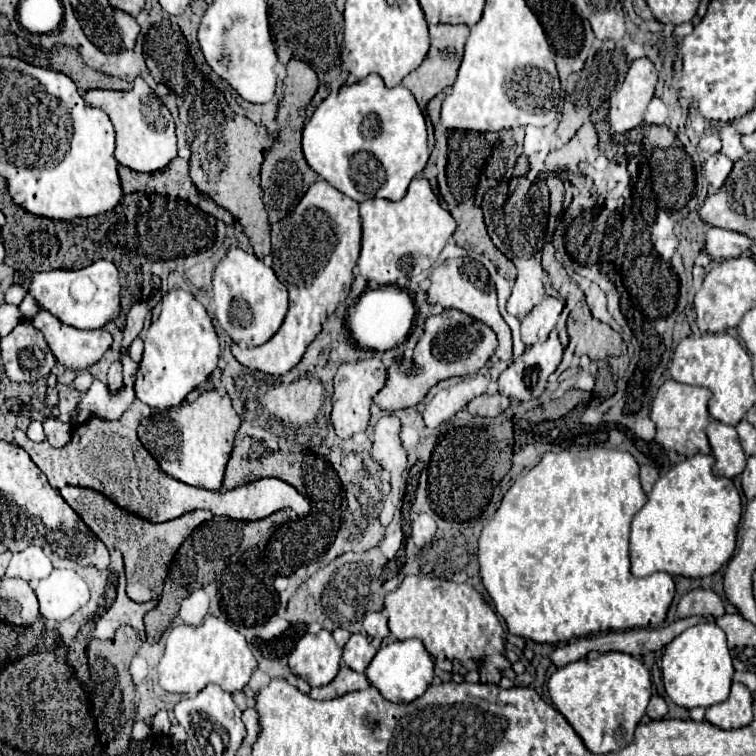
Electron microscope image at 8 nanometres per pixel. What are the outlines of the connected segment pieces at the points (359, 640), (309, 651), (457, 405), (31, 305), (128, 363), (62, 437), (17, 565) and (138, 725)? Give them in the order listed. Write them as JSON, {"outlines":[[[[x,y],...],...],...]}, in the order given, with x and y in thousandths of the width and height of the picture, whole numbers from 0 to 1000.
{"outlines":[[[[467,837],[459,848],[459,853],[454,856],[454,874],[467,888],[480,890],[485,885],[485,880],[491,877],[491,872],[496,869],[496,864],[499,864],[499,858],[488,851],[485,843],[480,843],[478,837]]],[[[435,835],[419,840],[401,840],[382,866],[382,885],[388,893],[403,898],[411,909],[427,909],[440,901],[448,888],[451,856]]],[[[626,496],[626,499],[618,499],[615,504],[594,512],[594,515],[586,515],[581,517],[562,538],[560,544],[560,554],[562,554],[562,562],[575,567],[581,565],[583,560],[594,557],[604,544],[610,544],[626,525],[631,522],[639,522],[644,520],[644,509],[647,509],[647,501],[639,499],[639,496]]],[[[36,390],[36,393],[30,396],[30,401],[25,403],[25,411],[30,414],[30,419],[33,419],[33,422],[44,422],[52,411],[57,411],[57,406],[46,398],[46,393],[44,393],[44,390]]],[[[168,464],[159,467],[159,479],[163,487],[163,497],[167,499],[167,509],[176,512],[184,481],[172,474]]],[[[62,554],[57,560],[57,565],[60,565],[60,578],[70,591],[83,591],[94,578],[94,562],[91,560],[81,560],[75,554]]],[[[38,721],[36,726],[17,731],[15,745],[9,750],[12,763],[28,763],[33,769],[52,769],[65,763],[70,755],[70,745],[54,724]]],[[[180,954],[175,962],[175,978],[179,980],[187,980],[193,978],[200,970],[198,960],[189,954]]]]}

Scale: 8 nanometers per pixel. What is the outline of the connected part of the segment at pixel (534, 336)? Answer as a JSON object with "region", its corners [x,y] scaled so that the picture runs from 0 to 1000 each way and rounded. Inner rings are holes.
{"region":[[[724,390],[710,406],[705,406],[700,417],[689,422],[692,454],[697,459],[708,454],[718,454],[726,446],[729,435],[734,433],[742,411],[745,411],[745,398]]]}

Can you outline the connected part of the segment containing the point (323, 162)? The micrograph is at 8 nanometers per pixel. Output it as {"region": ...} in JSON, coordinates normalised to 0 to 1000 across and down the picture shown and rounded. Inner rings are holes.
{"region":[[[491,97],[467,112],[454,112],[417,144],[401,171],[401,202],[409,221],[422,234],[427,234],[433,242],[472,269],[493,261],[528,266],[536,261],[544,237],[562,224],[562,216],[567,210],[562,155],[538,115],[525,112],[515,118],[507,112],[507,104],[501,99]]]}

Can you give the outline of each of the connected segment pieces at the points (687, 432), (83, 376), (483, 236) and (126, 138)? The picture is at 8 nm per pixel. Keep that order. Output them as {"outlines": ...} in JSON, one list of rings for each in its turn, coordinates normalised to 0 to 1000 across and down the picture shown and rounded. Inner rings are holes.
{"outlines":[[[[890,501],[880,504],[872,512],[861,538],[861,554],[869,562],[866,583],[874,586],[880,594],[893,594],[906,604],[917,604],[922,599],[940,599],[935,575],[933,575],[933,567],[938,562],[938,544],[935,544],[938,525],[940,525],[940,517],[933,512],[903,509]]],[[[107,491],[107,493],[102,496],[102,501],[99,501],[97,509],[99,509],[99,515],[104,515],[104,517],[112,520],[112,517],[120,512],[123,504],[126,504],[126,499],[123,499],[118,491]]],[[[599,173],[597,181],[594,181],[594,216],[591,216],[591,239],[594,239],[594,247],[591,242],[583,242],[581,245],[581,261],[583,261],[583,269],[589,276],[597,279],[599,290],[604,292],[604,303],[599,308],[602,319],[607,327],[615,327],[618,332],[631,332],[642,340],[647,340],[652,345],[652,351],[660,356],[660,361],[671,369],[681,369],[684,366],[684,356],[681,351],[652,324],[647,308],[644,308],[644,300],[642,300],[642,292],[639,292],[639,279],[628,271],[628,245],[636,231],[636,224],[639,224],[639,213],[644,213],[652,189],[657,184],[657,176],[618,176],[618,173]]],[[[179,104],[179,112],[173,120],[139,120],[126,118],[115,120],[110,126],[115,139],[136,144],[155,176],[155,194],[152,194],[152,210],[155,216],[187,226],[187,229],[202,229],[224,218],[224,213],[231,210],[231,160],[224,149],[224,144],[216,139],[216,134],[202,123],[202,118],[187,104]]]]}

